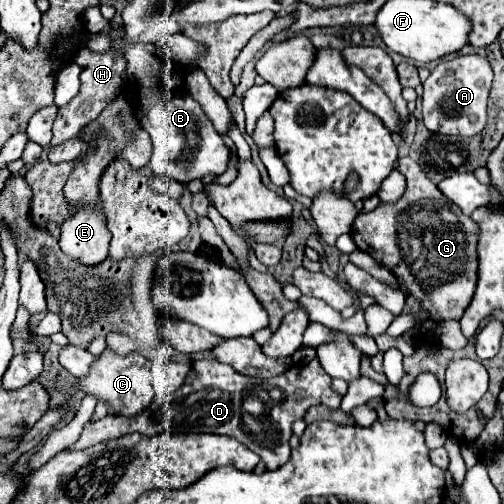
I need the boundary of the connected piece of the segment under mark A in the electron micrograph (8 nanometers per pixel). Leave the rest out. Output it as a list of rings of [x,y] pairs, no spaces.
[[[468,54],[452,60],[442,60],[422,84],[422,120],[424,126],[442,136],[476,136],[486,128],[488,94],[492,86],[492,68],[484,56]]]

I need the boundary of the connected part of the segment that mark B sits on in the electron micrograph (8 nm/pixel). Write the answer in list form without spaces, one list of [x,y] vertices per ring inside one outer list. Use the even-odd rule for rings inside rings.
[[[123,25],[112,26],[110,36],[113,39],[112,48],[120,51],[126,60],[126,76],[132,86],[136,86],[140,96],[140,110],[138,120],[142,122],[142,128],[150,134],[154,152],[150,158],[150,168],[164,178],[176,180],[180,184],[190,184],[192,180],[204,180],[206,176],[220,176],[228,168],[230,160],[230,148],[222,140],[222,136],[216,132],[210,118],[204,114],[200,104],[184,94],[176,92],[172,96],[166,96],[160,88],[160,68],[162,62],[156,54],[154,44],[136,44],[126,42],[126,32],[121,32]],[[186,148],[186,158],[182,158],[182,152]]]

